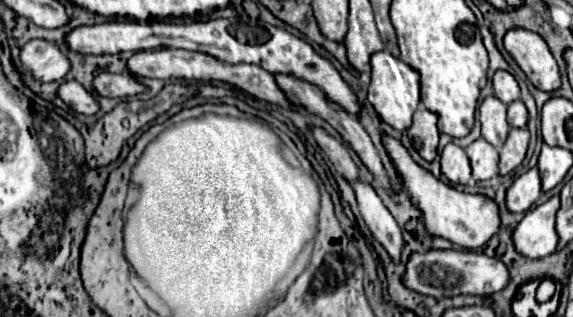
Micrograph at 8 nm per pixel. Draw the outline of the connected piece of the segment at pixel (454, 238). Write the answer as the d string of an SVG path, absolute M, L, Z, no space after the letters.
M383 137L383 145L389 153L389 157L393 159L393 163L397 165L399 175L405 181L405 187L413 199L413 203L421 209L423 213L423 221L425 227L431 235L439 235L449 239L455 245L461 245L465 249L479 249L481 245L485 245L495 233L499 233L501 227L501 217L499 217L499 205L485 197L485 195L469 195L469 193L461 193L445 183L441 183L439 179L435 179L427 169L419 167L411 155L407 153L407 149L393 137Z

